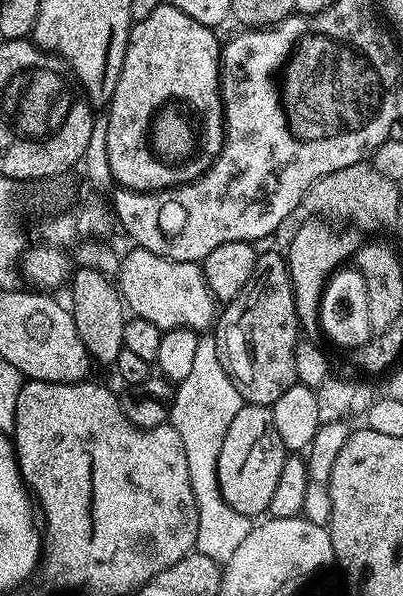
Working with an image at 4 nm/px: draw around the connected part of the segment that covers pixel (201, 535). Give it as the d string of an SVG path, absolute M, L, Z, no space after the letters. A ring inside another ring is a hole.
M214 335L198 337L194 364L190 373L175 388L169 404L169 423L183 441L187 470L190 475L191 490L199 510L199 530L196 534L196 551L206 554L213 561L224 564L247 538L253 527L252 517L239 514L225 502L219 490L218 460L226 438L227 426L235 414L244 407L245 401L238 392L237 385L226 370L224 361L217 349Z

